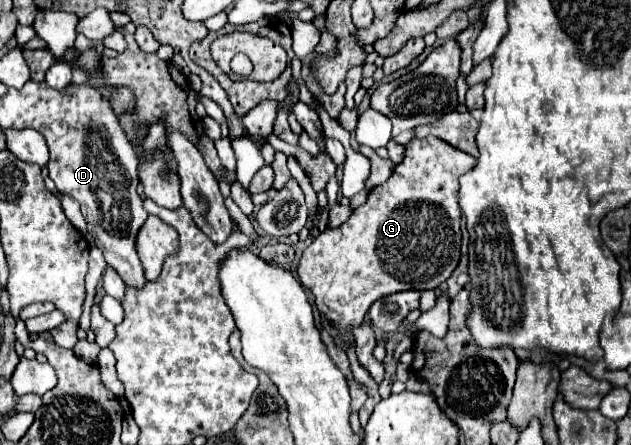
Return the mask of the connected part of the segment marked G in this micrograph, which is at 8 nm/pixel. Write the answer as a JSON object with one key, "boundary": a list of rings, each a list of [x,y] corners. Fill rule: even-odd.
{"boundary":[[[429,136],[429,138],[425,138],[425,140],[415,138],[415,140],[411,140],[411,142],[405,146],[405,158],[403,158],[401,164],[397,164],[393,176],[391,176],[385,184],[373,188],[373,190],[369,192],[367,202],[365,202],[363,206],[355,208],[353,214],[351,214],[351,218],[349,218],[345,224],[341,224],[341,226],[337,226],[337,228],[327,228],[325,232],[321,232],[321,234],[311,242],[311,246],[303,252],[303,256],[301,256],[301,260],[299,260],[297,274],[299,274],[301,284],[303,284],[305,288],[309,288],[309,290],[315,294],[315,304],[317,304],[319,312],[323,312],[325,318],[327,318],[331,324],[341,326],[341,328],[349,328],[349,326],[361,324],[361,322],[365,320],[365,314],[367,314],[367,310],[371,308],[371,304],[373,304],[375,300],[379,300],[381,296],[389,296],[389,294],[403,292],[403,290],[419,290],[419,292],[423,292],[423,290],[433,290],[433,288],[439,288],[443,282],[449,280],[449,276],[451,276],[453,270],[457,268],[459,256],[461,256],[459,176],[465,174],[465,172],[469,172],[469,170],[475,166],[475,162],[477,162],[477,160],[475,160],[473,156],[467,156],[465,152],[459,152],[457,148],[453,148],[451,144],[447,144],[447,142],[443,142],[443,140],[435,138],[435,136]]]}

